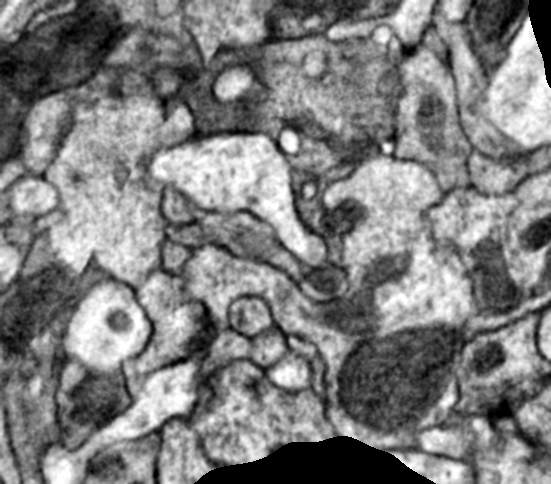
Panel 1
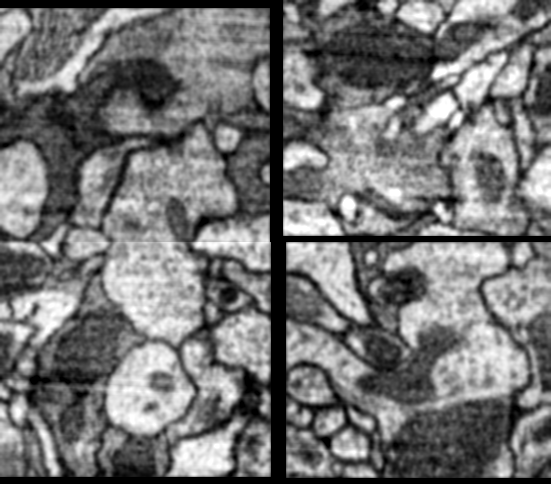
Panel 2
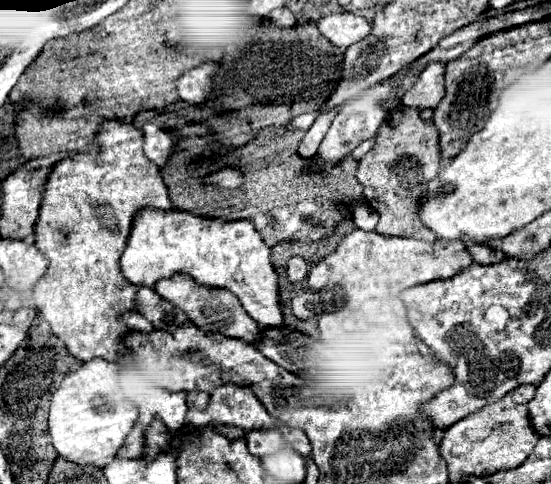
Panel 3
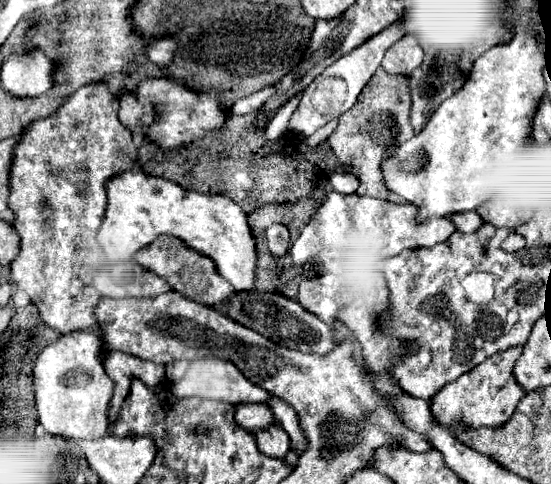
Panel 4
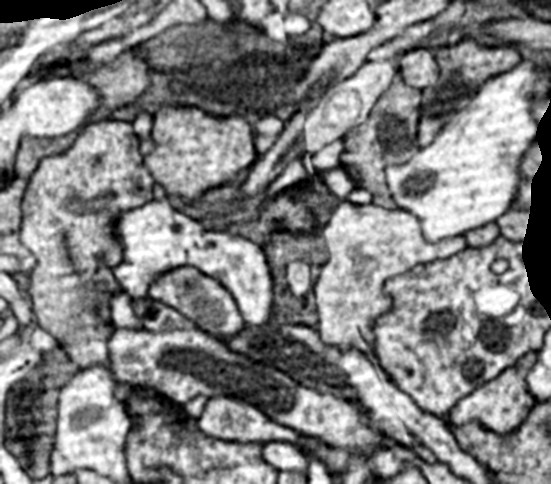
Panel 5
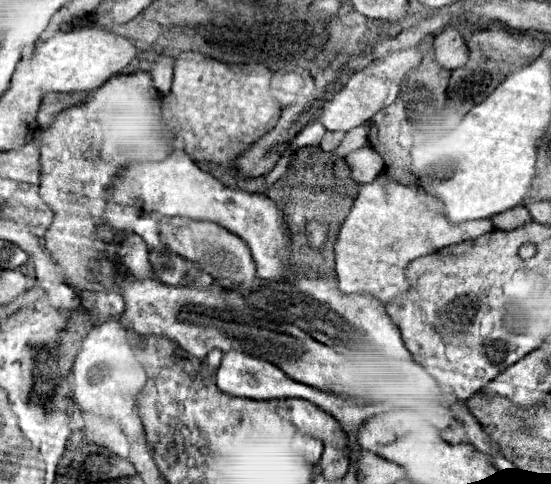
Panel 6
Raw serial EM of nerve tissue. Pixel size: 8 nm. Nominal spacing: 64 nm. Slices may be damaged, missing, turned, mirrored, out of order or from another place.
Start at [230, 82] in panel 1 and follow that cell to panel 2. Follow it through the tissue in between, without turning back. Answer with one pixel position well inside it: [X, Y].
[297, 153]

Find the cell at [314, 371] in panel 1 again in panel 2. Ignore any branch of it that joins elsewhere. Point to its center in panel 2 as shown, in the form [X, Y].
[378, 461]

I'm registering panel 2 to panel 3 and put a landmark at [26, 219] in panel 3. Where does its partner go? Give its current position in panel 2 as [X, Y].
[89, 206]

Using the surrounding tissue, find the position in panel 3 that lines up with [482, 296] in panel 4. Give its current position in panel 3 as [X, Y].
[502, 330]

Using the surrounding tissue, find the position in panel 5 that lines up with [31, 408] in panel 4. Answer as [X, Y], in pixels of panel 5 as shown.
[51, 444]

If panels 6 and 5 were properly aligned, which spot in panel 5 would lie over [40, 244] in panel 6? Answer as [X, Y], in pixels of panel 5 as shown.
[21, 291]

